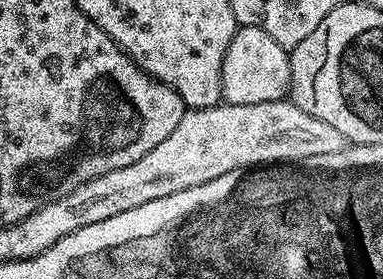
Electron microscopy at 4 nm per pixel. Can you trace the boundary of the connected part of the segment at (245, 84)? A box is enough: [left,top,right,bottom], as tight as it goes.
[222,26,290,105]

